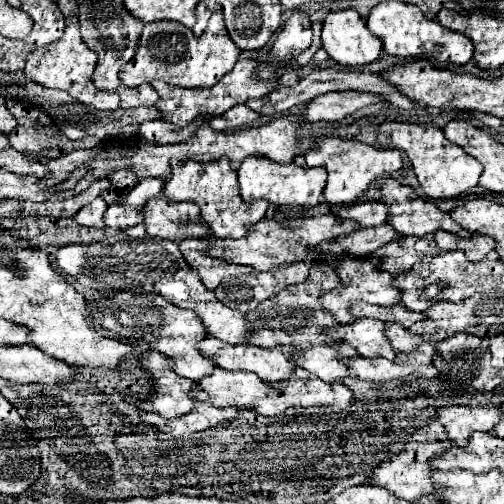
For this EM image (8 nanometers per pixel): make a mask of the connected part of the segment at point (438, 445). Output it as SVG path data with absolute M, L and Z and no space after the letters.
M434 441L426 445L424 451L414 451L404 447L400 453L384 459L372 469L370 483L376 487L384 487L392 495L400 499L418 499L422 495L432 493L432 467L428 465L428 457L440 453L440 449L448 447L450 441Z

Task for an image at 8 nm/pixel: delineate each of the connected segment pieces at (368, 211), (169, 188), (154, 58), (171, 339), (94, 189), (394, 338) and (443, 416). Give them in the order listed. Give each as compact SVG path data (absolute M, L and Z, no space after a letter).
M358 201L356 205L342 207L338 215L350 221L356 221L360 227L376 227L386 221L388 207L382 205L380 201Z
M220 157L210 163L198 163L198 161L184 161L176 167L172 167L172 177L164 185L164 195L176 201L194 201L200 205L202 219L210 225L216 237L230 237L240 239L244 237L244 229L248 225L258 223L266 215L268 203L246 203L240 197L240 185L238 185L238 173L232 171L226 157Z
M218 15L212 17L210 27L200 37L176 21L156 21L144 25L136 57L120 69L120 81L126 87L140 87L144 83L152 83L154 79L190 89L212 87L234 69L238 55L240 49L230 41L224 21Z
M116 291L110 297L110 293L108 293L106 301L102 305L98 305L98 311L102 313L102 317L100 317L102 329L114 331L120 339L148 343L152 349L156 349L158 353L166 355L172 361L172 371L178 373L180 377L198 381L200 377L206 377L208 373L212 373L214 371L212 367L216 367L212 359L200 355L196 349L200 339L208 337L200 319L196 317L196 313L192 313L188 309L180 309L160 295L136 293L136 291Z
M98 179L98 181L94 181L94 183L84 191L84 193L80 193L80 195L68 199L66 209L72 209L72 203L74 203L74 211L78 211L80 205L94 201L94 199L96 199L104 189L108 189L108 187L110 187L110 181L108 181L108 179Z
M396 323L386 325L386 337L388 337L394 351L412 351L414 347L418 347L424 341L430 341L430 343L438 341L436 335L414 335Z
M446 405L446 407L438 409L438 419L448 433L448 439L460 447L464 447L468 443L470 433L490 431L492 425L496 425L500 421L500 417L502 417L502 413L498 407Z

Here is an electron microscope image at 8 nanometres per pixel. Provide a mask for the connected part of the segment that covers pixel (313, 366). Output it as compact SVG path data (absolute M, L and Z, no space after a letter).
M330 345L302 349L302 357L292 355L292 361L296 361L298 367L314 373L316 377L320 377L326 383L336 383L350 375L348 367L340 361L338 349L330 347Z

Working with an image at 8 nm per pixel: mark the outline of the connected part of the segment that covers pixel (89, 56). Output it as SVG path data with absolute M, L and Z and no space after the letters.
M70 21L70 23L66 25L64 35L62 35L58 41L50 43L50 45L46 45L46 47L42 47L42 49L36 49L32 55L28 55L24 73L26 73L30 79L34 79L36 83L44 85L44 87L68 91L68 93L70 93L76 101L80 101L80 103L94 105L96 109L104 109L104 111L114 111L114 109L120 107L120 105L118 105L118 101L120 101L118 93L100 91L100 89L96 89L94 83L92 83L92 71L94 71L94 67L96 67L96 61L98 61L98 57L96 57L96 53L90 51L90 49L86 47L86 43L82 41L80 29L78 29L76 21Z

